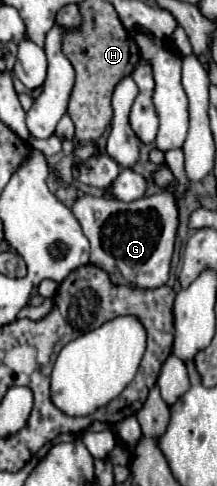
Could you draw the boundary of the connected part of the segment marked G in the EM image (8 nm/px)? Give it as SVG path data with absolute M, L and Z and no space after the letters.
M182 149L165 153L165 162L177 176L178 191L164 191L152 197L142 197L132 203L118 199L84 195L72 205L72 213L78 219L86 239L90 241L90 261L110 273L114 283L134 283L142 289L160 287L168 281L170 261L174 253L174 241L178 231L178 193L186 193L188 179L184 170Z

